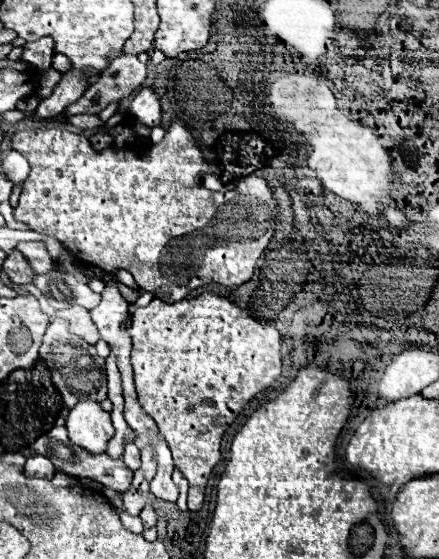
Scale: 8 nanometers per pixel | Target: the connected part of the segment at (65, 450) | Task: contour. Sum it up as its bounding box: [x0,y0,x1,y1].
[26,426,132,494]

